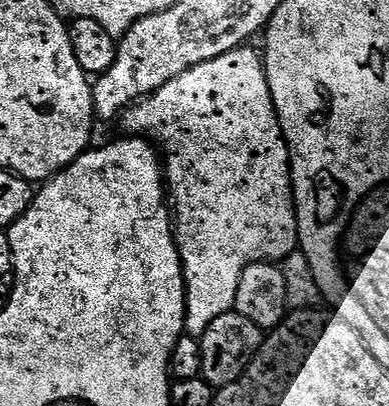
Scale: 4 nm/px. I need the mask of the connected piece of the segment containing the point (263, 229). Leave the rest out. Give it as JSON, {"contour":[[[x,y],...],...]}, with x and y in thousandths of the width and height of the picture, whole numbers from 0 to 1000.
{"contour":[[[596,118],[571,126],[568,135],[548,138],[540,148],[517,148],[437,185],[427,195],[437,197],[396,236],[378,239],[365,256],[347,259],[332,276],[332,305],[342,313],[334,318],[391,340],[419,377],[419,431],[429,446],[429,483],[440,495],[442,520],[450,525],[455,613],[465,618],[465,653],[476,667],[476,776],[483,783],[478,815],[501,825],[501,833],[524,828],[530,810],[548,791],[581,776],[607,751],[620,677],[643,645],[653,635],[668,633],[661,628],[689,601],[702,601],[710,591],[728,589],[730,581],[751,584],[763,567],[763,515],[753,498],[743,357],[733,347],[733,323],[722,315],[722,293],[712,286],[712,264],[702,249],[699,222],[692,217],[689,187],[681,180],[681,150],[663,121],[658,128],[650,118]]]}

